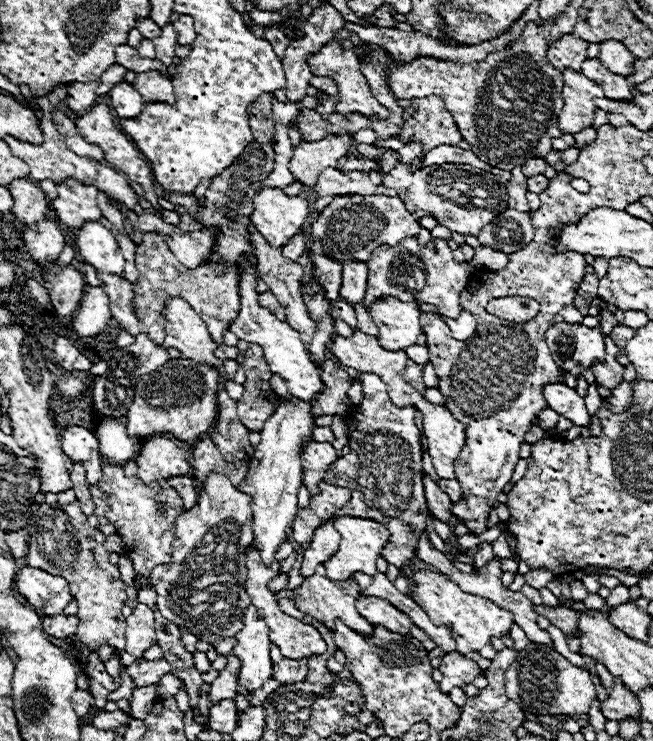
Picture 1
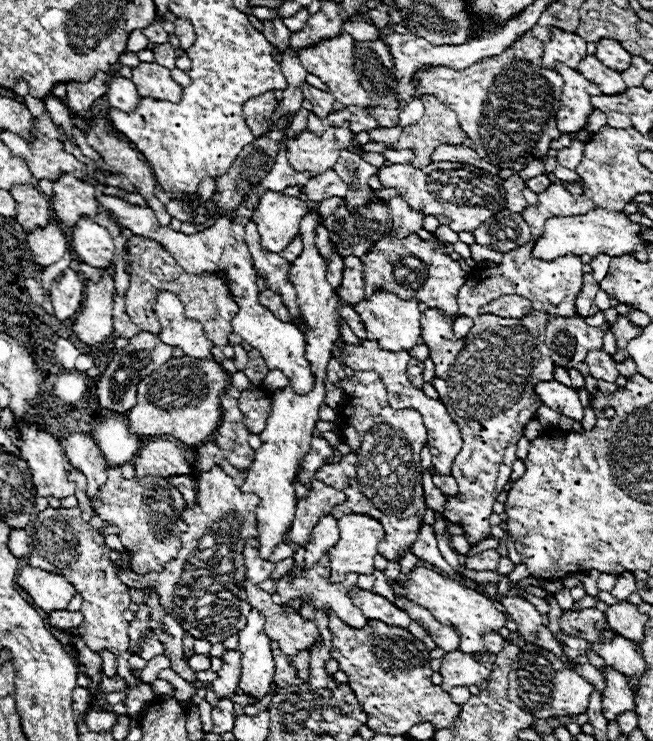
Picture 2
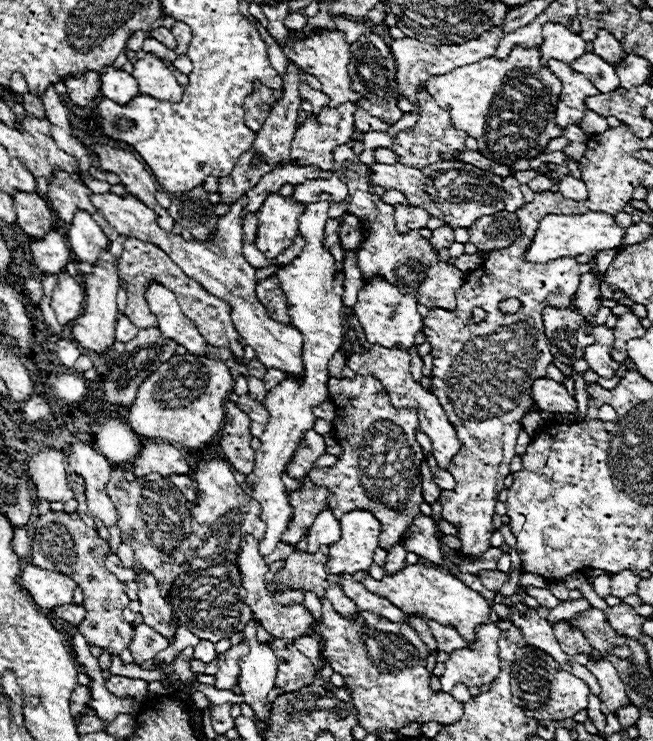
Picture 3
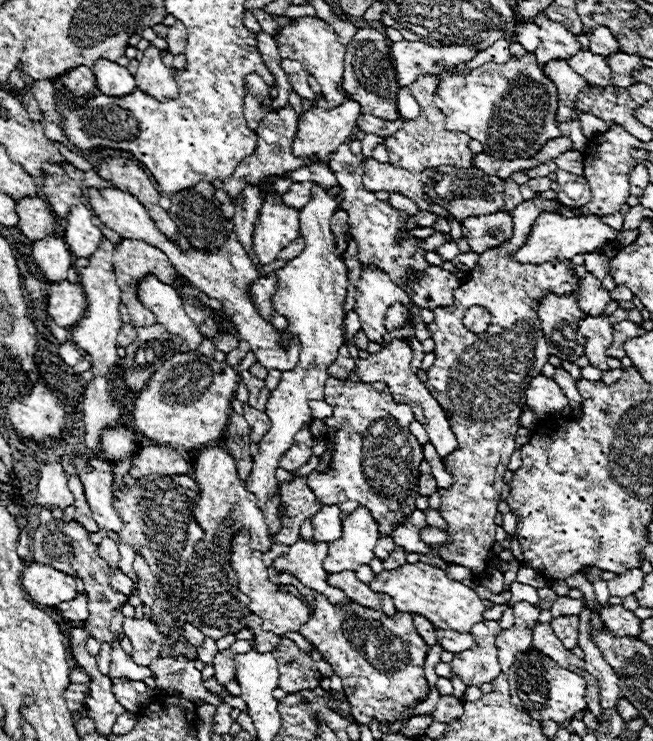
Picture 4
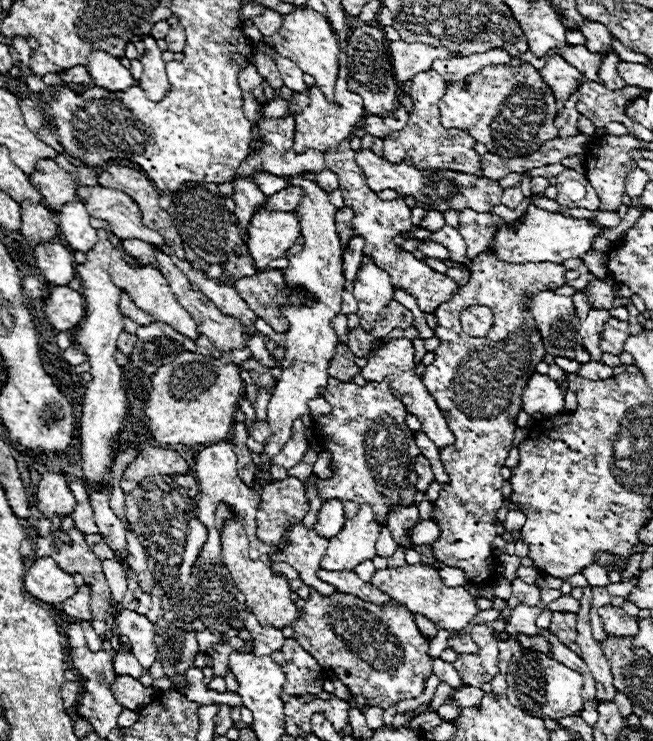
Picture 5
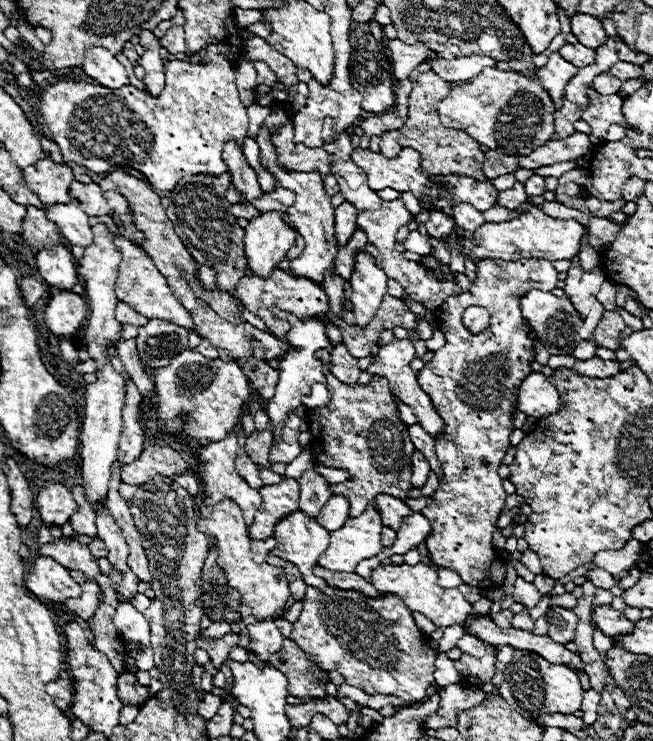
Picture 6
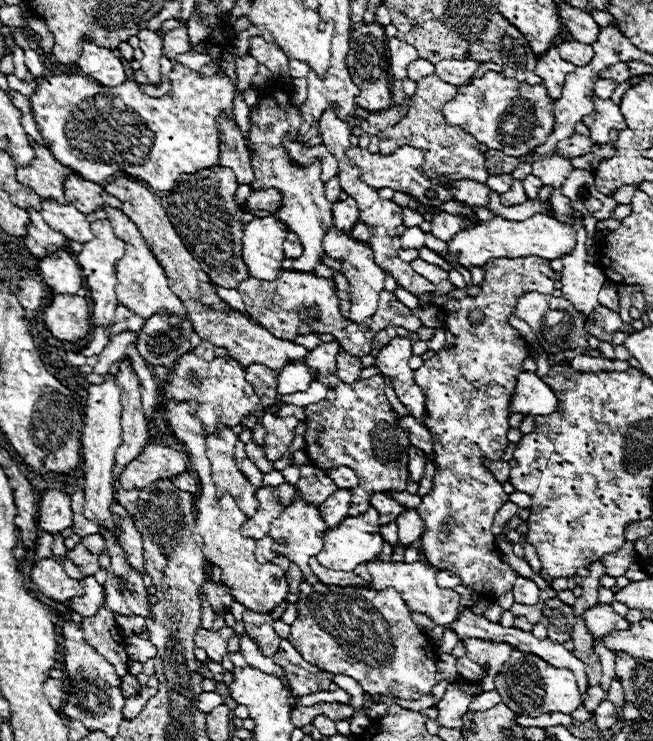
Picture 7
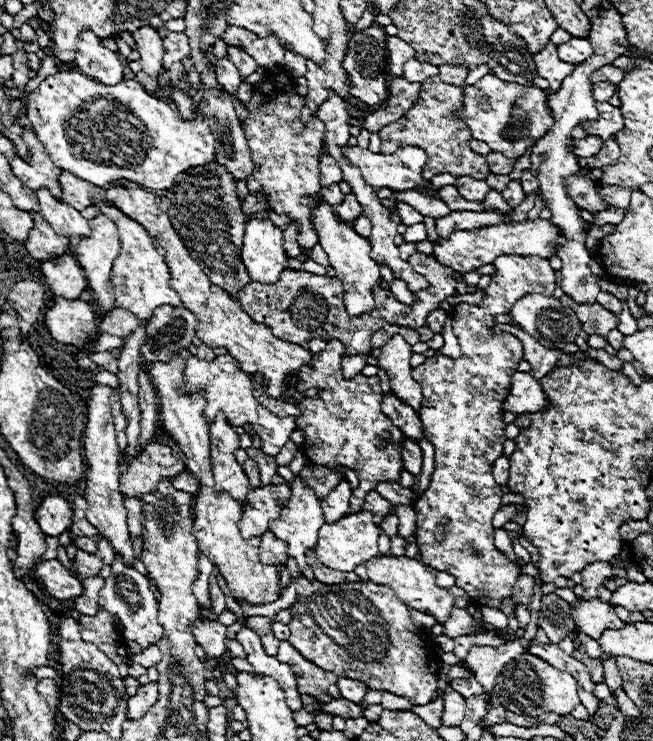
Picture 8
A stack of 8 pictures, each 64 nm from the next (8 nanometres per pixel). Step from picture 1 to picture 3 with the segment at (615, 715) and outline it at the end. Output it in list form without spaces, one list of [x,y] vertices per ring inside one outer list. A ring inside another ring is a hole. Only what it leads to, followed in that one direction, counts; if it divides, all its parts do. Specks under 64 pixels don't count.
[[[602,660],[602,662],[588,662],[586,668],[598,678],[600,682],[600,688],[602,688],[602,714],[608,714],[608,712],[616,712],[618,708],[622,706],[628,706],[630,704],[630,698],[626,694],[626,686],[622,682],[622,678],[618,676],[616,668]]]

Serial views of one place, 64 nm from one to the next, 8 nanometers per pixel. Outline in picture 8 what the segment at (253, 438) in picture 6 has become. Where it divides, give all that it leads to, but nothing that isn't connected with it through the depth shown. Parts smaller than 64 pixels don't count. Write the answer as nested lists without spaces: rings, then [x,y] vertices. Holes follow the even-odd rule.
[[[246,448],[246,454],[248,454],[248,458],[252,458],[258,464],[258,470],[262,474],[262,486],[268,486],[272,476],[276,474],[276,468],[278,468],[276,460],[266,456],[262,450],[256,450],[256,448]]]

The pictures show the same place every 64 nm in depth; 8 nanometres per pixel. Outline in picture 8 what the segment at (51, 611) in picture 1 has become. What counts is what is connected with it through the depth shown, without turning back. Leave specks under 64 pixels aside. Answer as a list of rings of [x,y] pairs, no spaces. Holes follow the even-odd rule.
[[[56,558],[40,562],[34,570],[34,578],[40,580],[46,588],[46,594],[56,600],[70,600],[82,594],[82,584],[78,578],[72,576]]]

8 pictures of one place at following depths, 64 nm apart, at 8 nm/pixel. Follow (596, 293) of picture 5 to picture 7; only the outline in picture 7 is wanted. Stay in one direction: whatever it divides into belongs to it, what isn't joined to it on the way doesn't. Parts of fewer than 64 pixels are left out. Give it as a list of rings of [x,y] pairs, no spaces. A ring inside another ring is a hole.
[[[604,284],[604,286],[602,286],[602,290],[600,290],[600,294],[598,294],[598,302],[600,302],[604,308],[608,308],[608,310],[614,310],[614,312],[620,310],[620,308],[618,308],[616,288],[610,286],[610,284]]]

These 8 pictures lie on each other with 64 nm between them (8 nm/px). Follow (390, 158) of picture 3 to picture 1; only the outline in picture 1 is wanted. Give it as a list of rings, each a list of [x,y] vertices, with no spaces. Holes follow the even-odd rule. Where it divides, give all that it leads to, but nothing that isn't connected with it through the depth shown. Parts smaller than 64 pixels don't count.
[[[406,144],[400,152],[398,152],[398,158],[402,158],[402,162],[408,162],[410,158],[414,158],[414,156],[418,156],[418,154],[422,154],[422,144]]]

